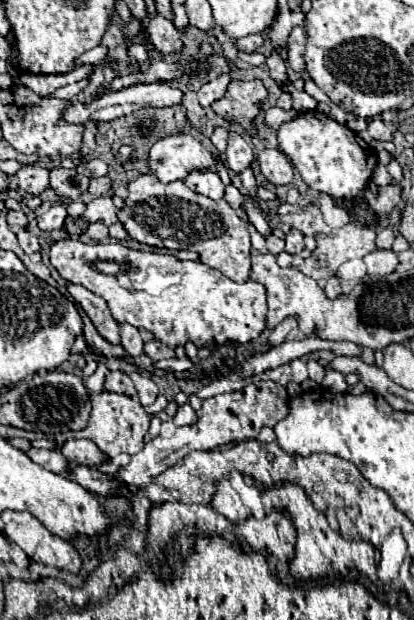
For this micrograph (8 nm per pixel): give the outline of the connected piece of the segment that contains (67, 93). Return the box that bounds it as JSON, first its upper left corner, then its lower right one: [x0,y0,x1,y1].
[47,78,89,100]

